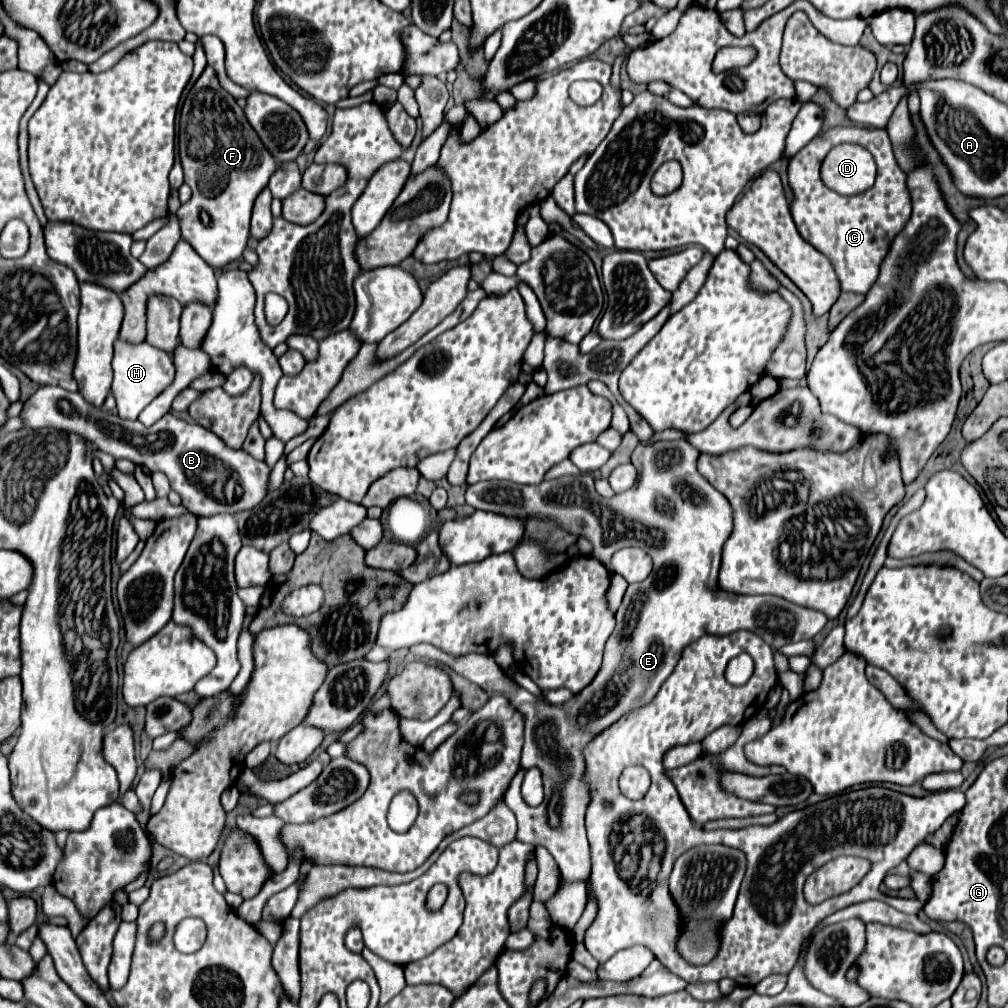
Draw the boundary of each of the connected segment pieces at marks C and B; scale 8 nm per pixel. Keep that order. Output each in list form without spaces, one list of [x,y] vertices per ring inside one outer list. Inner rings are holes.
[[[834,126],[810,140],[788,164],[788,184],[794,200],[790,202],[790,214],[800,236],[820,250],[834,266],[842,292],[866,294],[880,274],[880,264],[886,258],[892,240],[910,220],[910,192],[906,174],[894,160],[890,138],[884,128],[866,130],[858,126]],[[838,144],[860,144],[876,160],[878,174],[876,184],[854,196],[840,196],[824,186],[820,180],[820,166],[826,154]]]
[[[40,386],[22,406],[20,418],[24,422],[26,428],[44,428],[44,426],[52,426],[52,428],[72,428],[72,432],[80,434],[80,436],[88,436],[88,440],[102,452],[114,456],[116,460],[126,458],[138,466],[148,468],[150,472],[162,472],[166,474],[170,488],[174,492],[180,494],[182,504],[196,516],[214,516],[214,514],[222,514],[222,512],[238,512],[238,510],[248,510],[254,508],[264,496],[266,496],[266,484],[268,484],[268,474],[270,468],[248,456],[244,450],[232,450],[228,448],[216,434],[200,428],[198,424],[188,424],[176,416],[172,416],[172,412],[166,412],[156,424],[152,424],[150,428],[144,428],[138,420],[122,420],[116,414],[110,414],[108,410],[96,410],[90,404],[84,402],[84,398],[78,392],[68,392],[64,388],[58,386]],[[240,486],[240,496],[232,498],[234,490]]]

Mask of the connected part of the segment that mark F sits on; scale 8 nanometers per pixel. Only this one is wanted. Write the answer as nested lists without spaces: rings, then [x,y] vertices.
[[[212,66],[204,68],[184,100],[178,138],[184,182],[192,188],[192,198],[176,212],[182,238],[206,264],[220,270],[242,258],[250,238],[254,200],[268,186],[278,162],[248,124],[244,110],[218,84]]]

